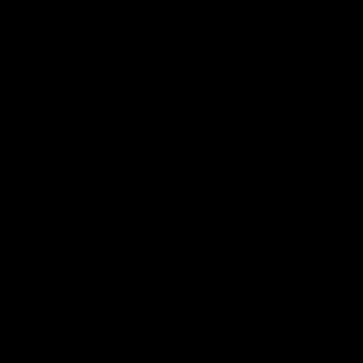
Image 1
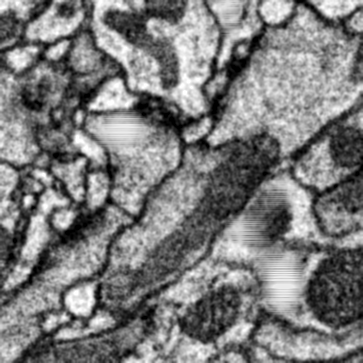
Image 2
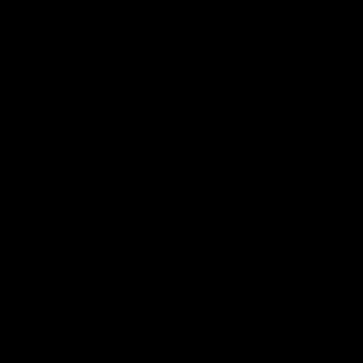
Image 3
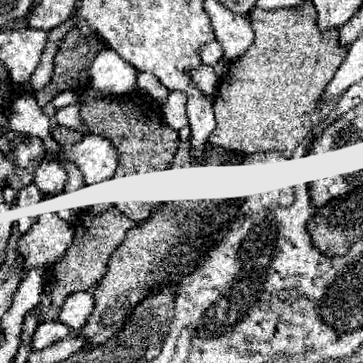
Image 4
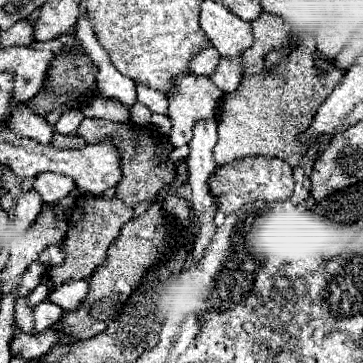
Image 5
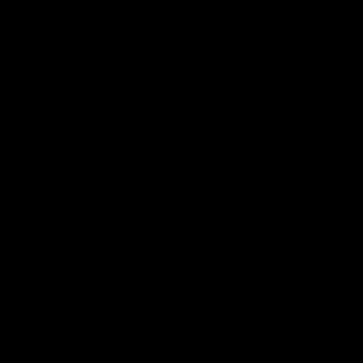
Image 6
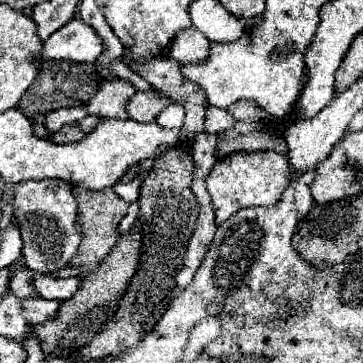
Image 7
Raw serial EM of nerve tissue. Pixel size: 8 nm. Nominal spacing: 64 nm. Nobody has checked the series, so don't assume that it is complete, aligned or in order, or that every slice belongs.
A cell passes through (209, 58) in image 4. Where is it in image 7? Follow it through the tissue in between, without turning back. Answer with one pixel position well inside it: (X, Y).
(190, 48)

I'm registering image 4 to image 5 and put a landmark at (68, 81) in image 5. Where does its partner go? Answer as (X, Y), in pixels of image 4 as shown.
(66, 67)

